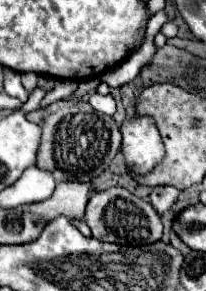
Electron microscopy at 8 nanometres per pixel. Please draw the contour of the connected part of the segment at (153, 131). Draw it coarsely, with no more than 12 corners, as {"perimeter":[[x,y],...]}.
{"perimeter":[[149,117],[123,121],[123,155],[135,173],[161,163],[165,145]]}

